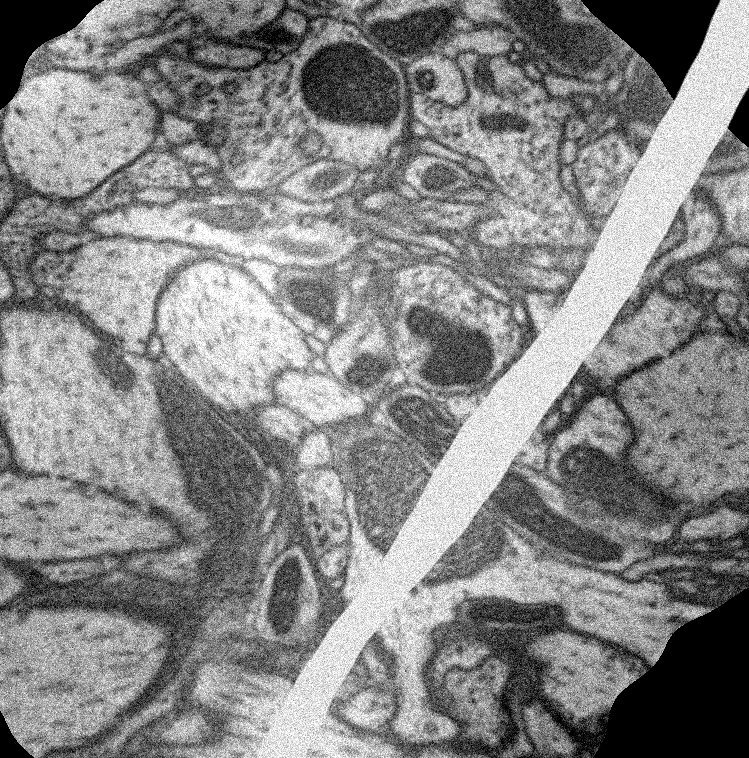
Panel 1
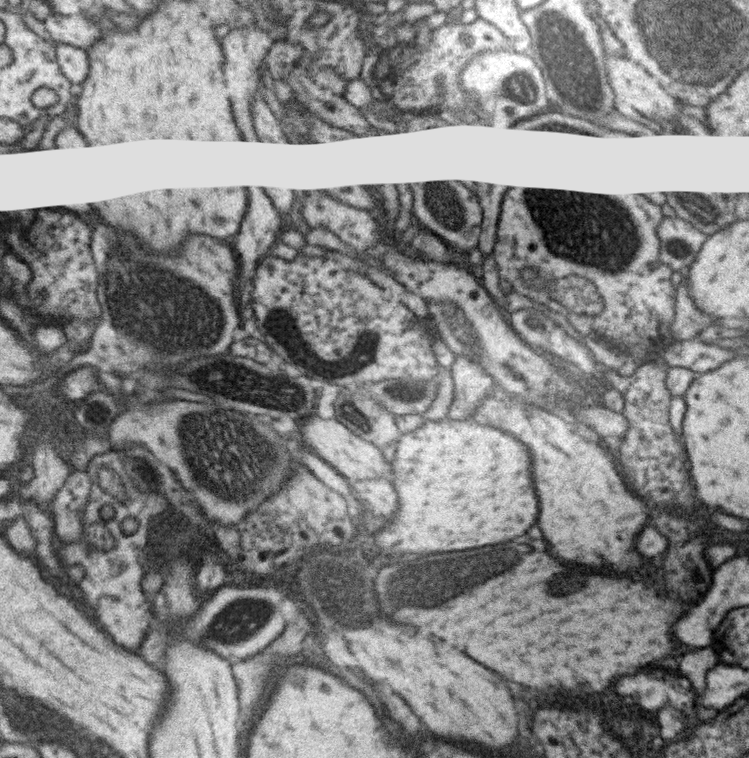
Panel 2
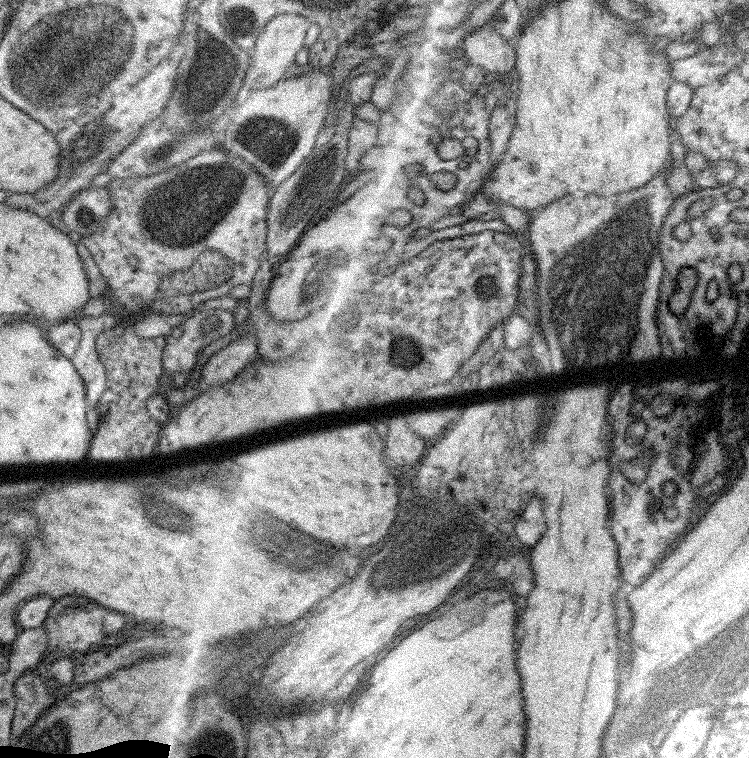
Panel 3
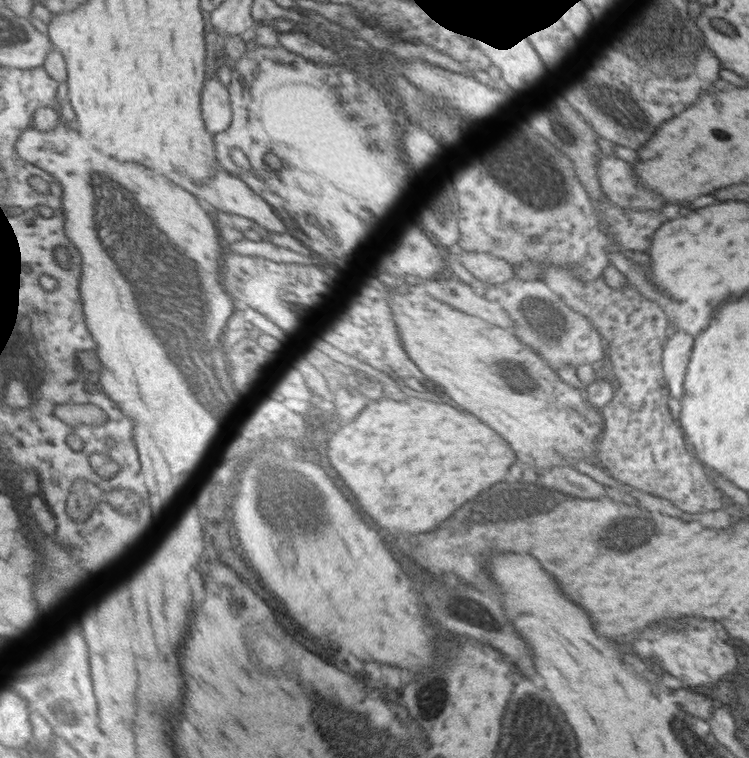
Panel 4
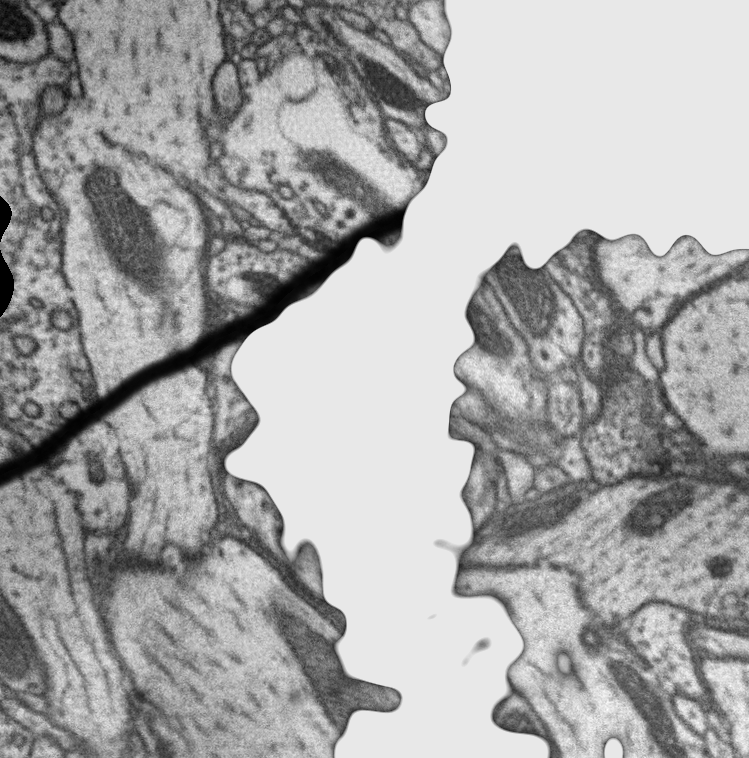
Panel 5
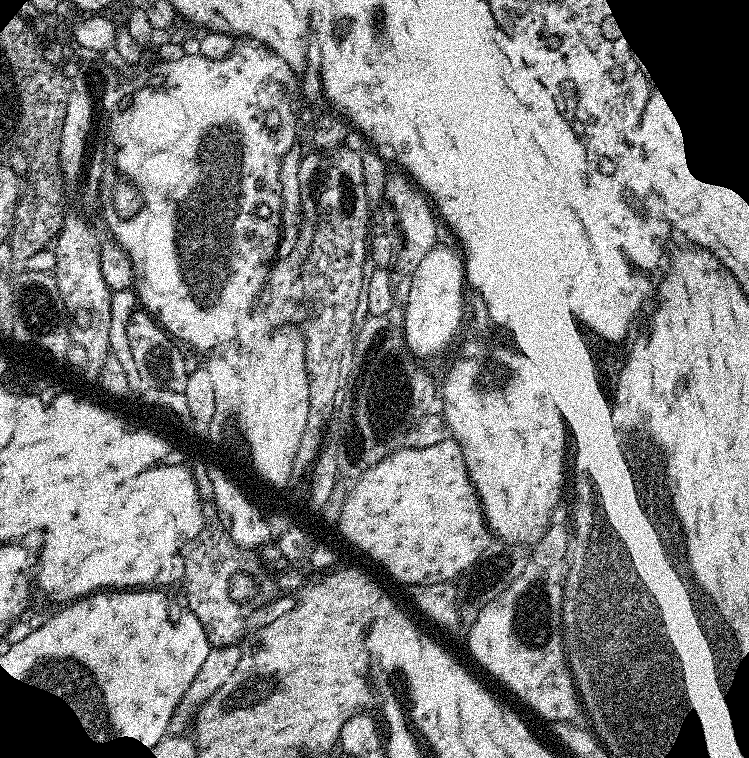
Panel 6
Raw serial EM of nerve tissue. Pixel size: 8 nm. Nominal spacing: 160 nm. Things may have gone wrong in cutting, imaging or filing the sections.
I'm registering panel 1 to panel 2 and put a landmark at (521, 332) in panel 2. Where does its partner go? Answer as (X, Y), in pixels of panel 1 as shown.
(304, 209)

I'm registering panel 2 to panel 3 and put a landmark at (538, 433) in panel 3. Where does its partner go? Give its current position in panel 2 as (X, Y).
(213, 465)

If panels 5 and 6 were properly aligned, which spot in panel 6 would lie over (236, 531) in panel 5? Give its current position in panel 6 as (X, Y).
(610, 398)

